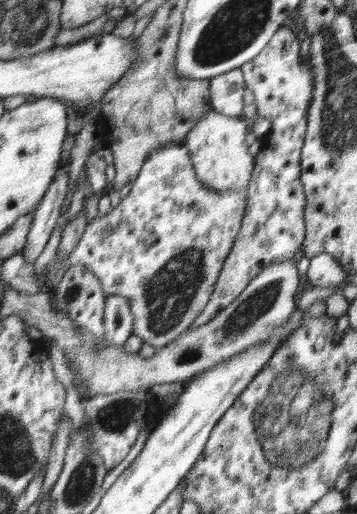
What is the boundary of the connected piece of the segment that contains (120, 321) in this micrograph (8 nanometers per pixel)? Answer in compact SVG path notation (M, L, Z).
M110 296L105 311L107 340L113 345L123 346L136 334L136 316L132 302L126 296Z

